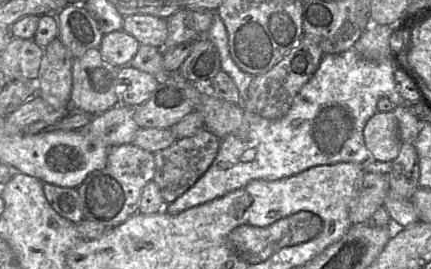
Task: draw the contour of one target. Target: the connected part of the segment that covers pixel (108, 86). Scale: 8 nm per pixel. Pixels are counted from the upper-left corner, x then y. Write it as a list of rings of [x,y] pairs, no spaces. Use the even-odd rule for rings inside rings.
[[[99,48],[74,58],[70,107],[98,115],[119,104],[118,68],[106,61]]]

